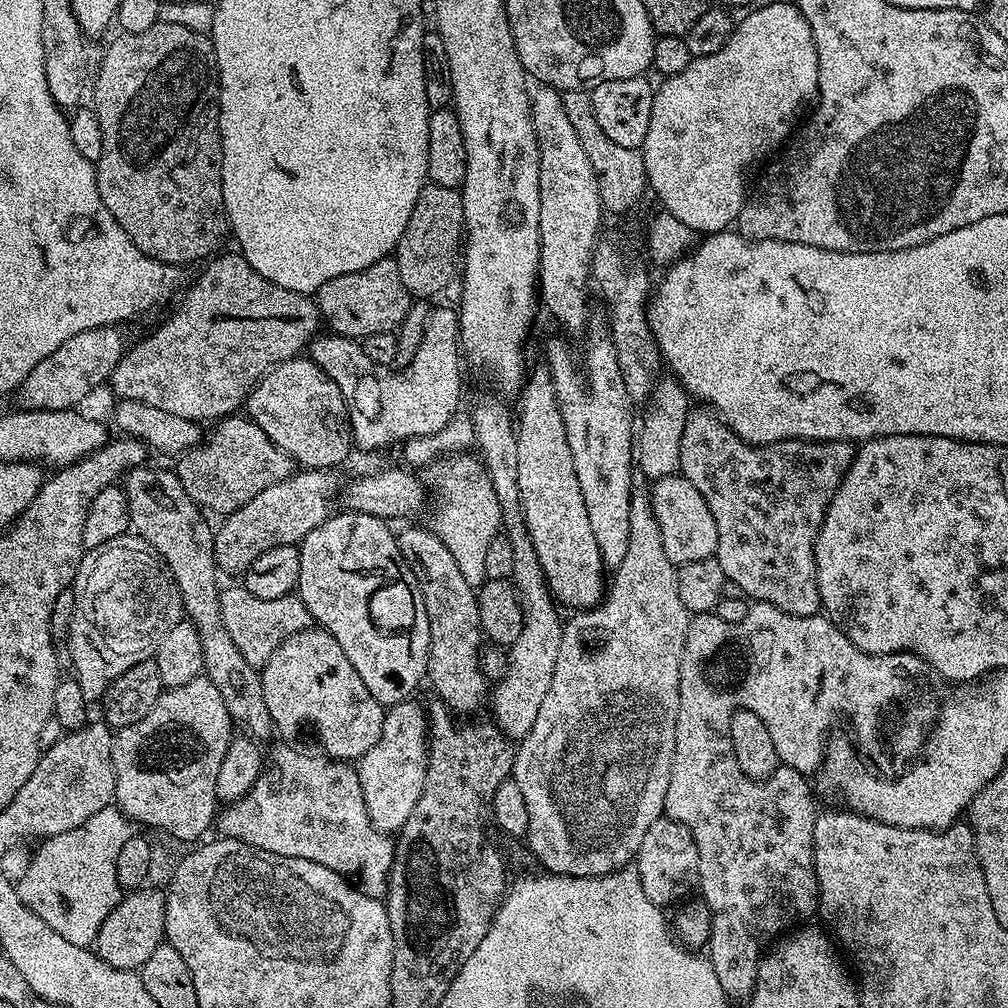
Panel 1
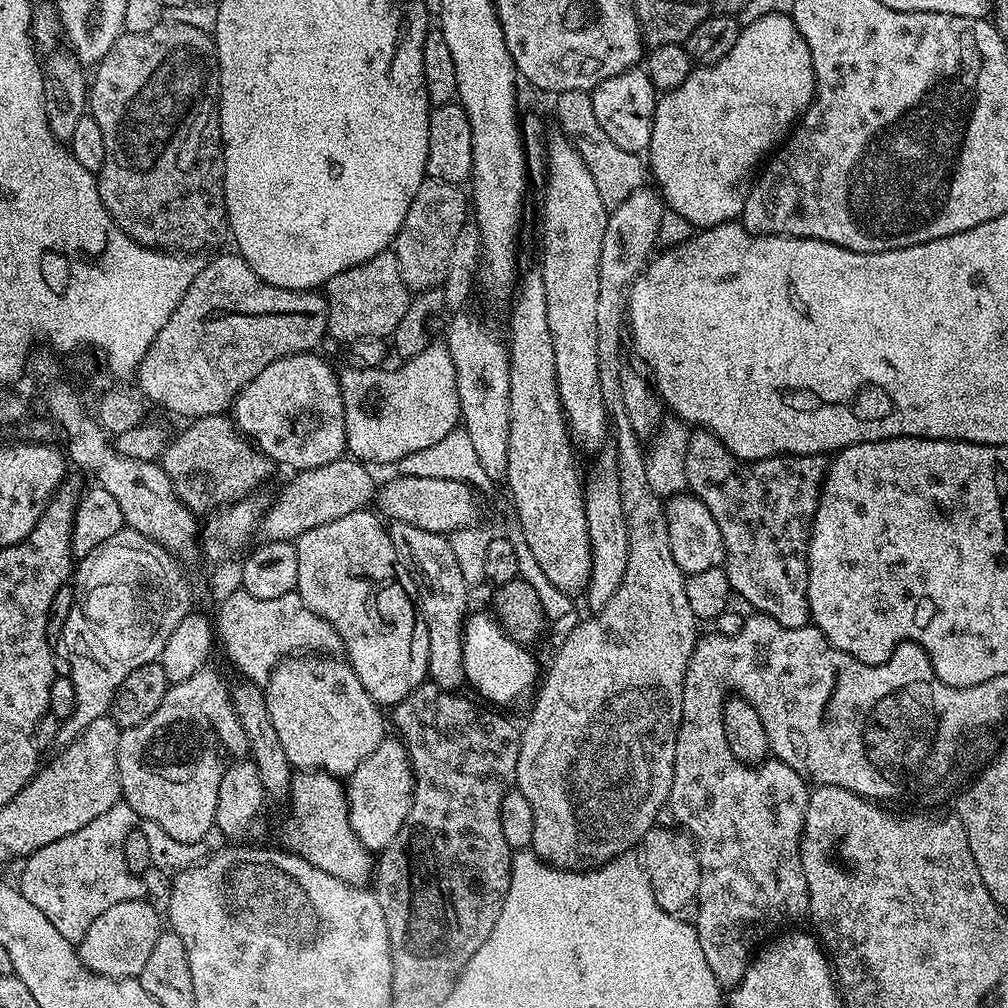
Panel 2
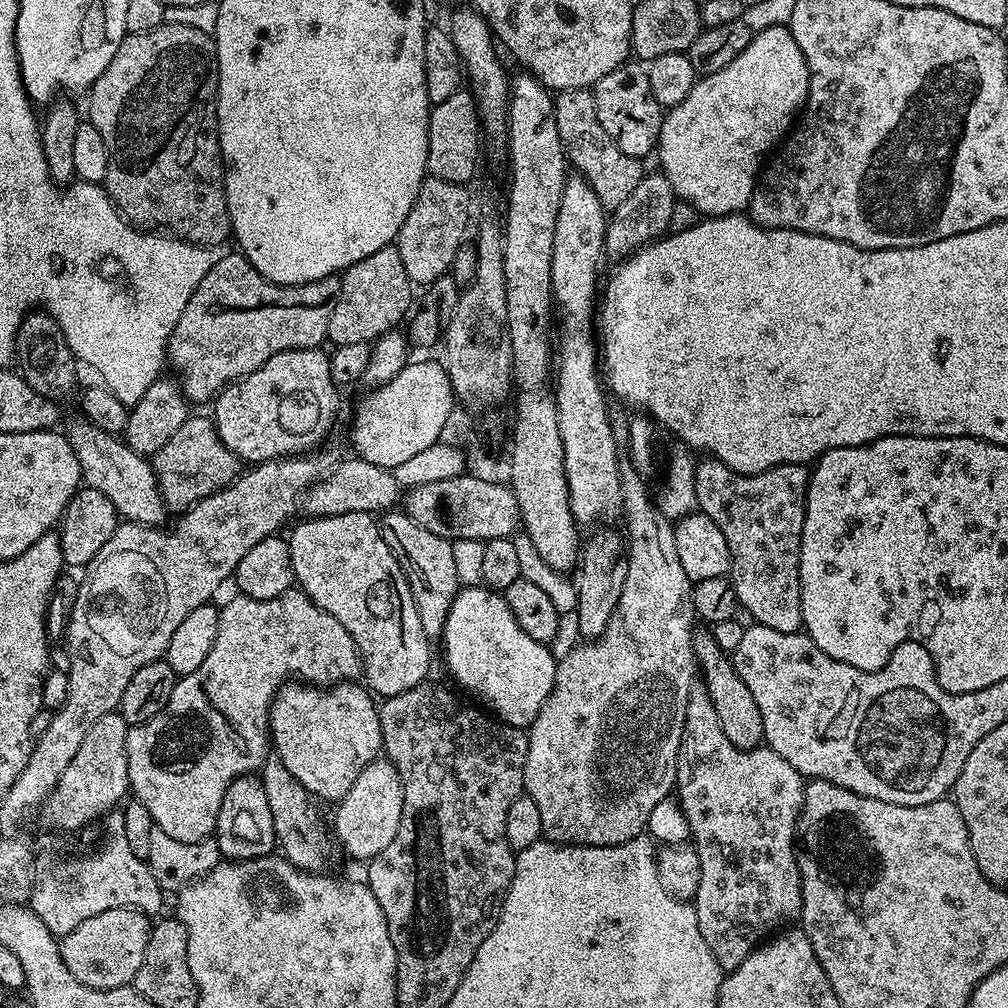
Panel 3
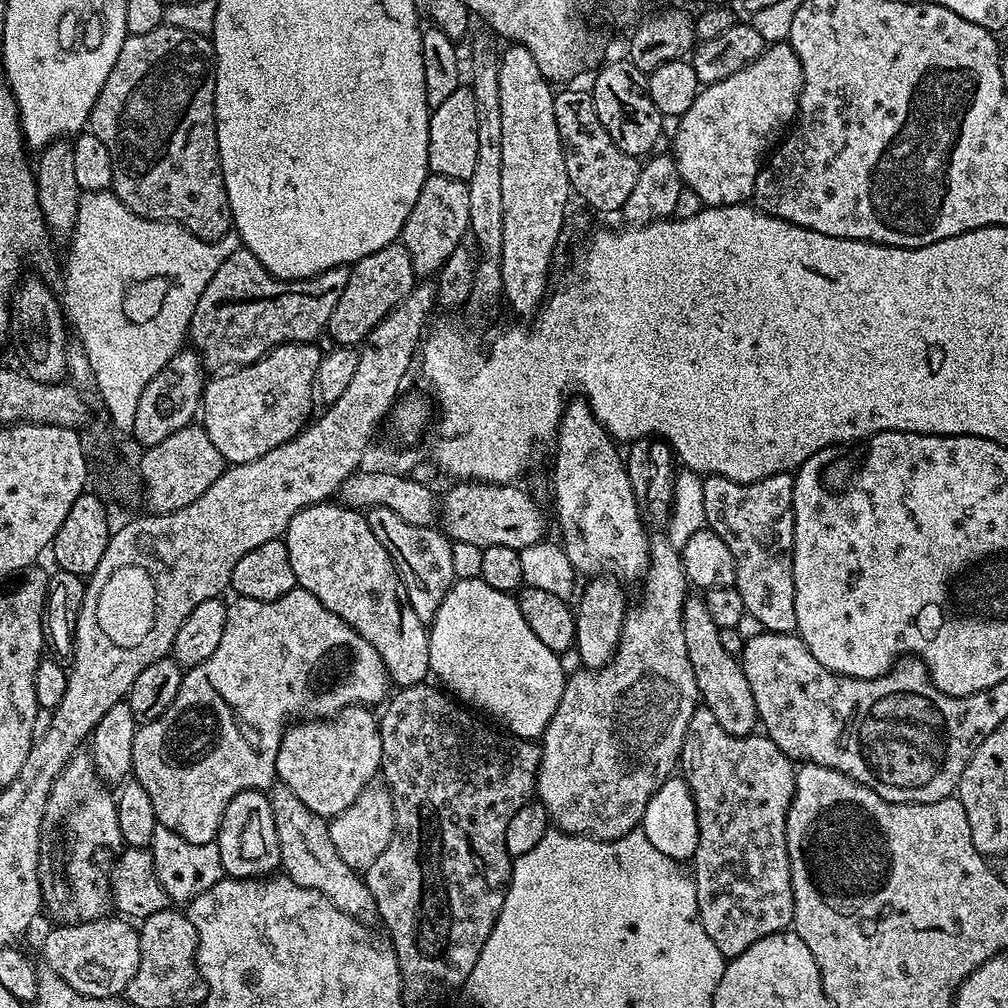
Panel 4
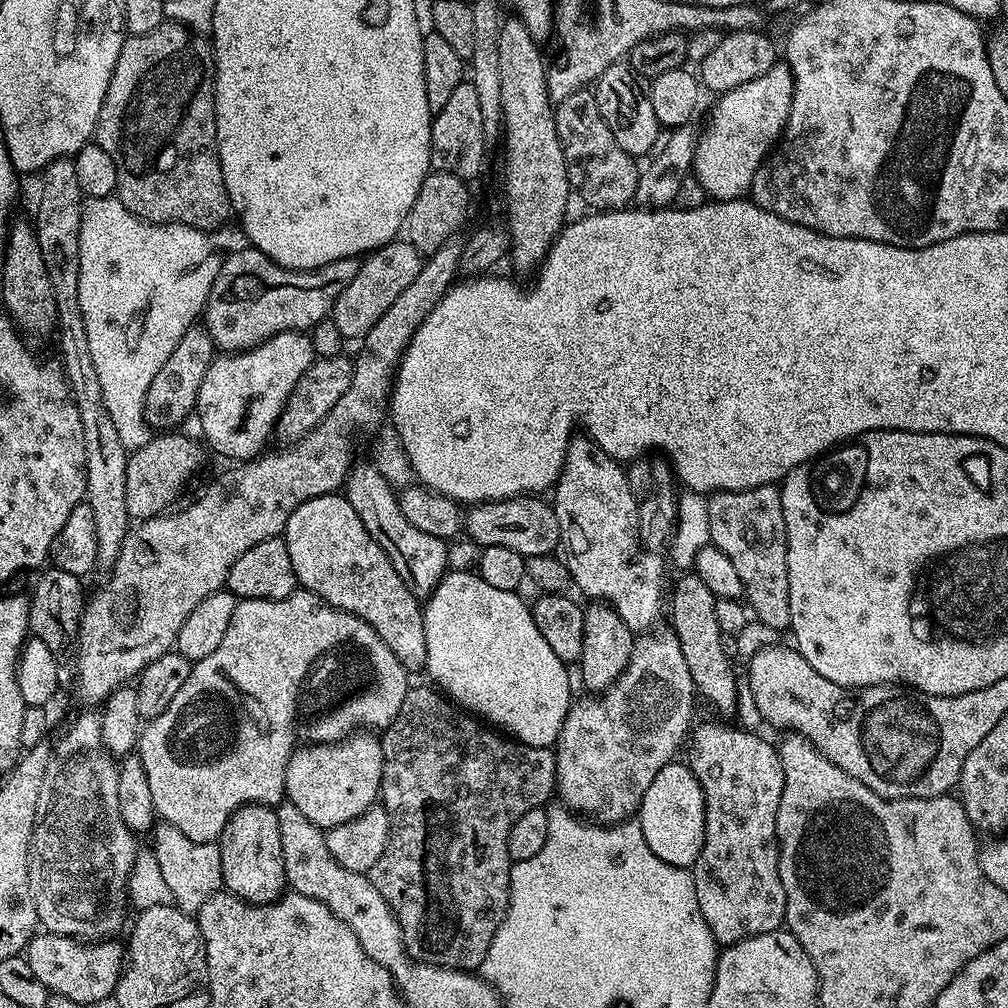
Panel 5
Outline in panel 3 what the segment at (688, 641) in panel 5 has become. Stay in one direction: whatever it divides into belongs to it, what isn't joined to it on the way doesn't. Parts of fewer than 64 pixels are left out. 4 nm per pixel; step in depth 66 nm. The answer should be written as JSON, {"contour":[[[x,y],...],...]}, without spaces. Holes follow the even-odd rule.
{"contour":[[[711,630],[693,631],[692,645],[696,651],[696,663],[702,673],[703,683],[714,702],[714,711],[718,714],[718,726],[722,726],[722,734],[730,738],[730,742],[738,750],[750,752],[759,749],[765,743],[764,727],[762,726],[762,710],[758,710],[758,702],[754,702],[754,694],[746,687],[746,682],[736,673],[729,653],[714,642]],[[761,744],[761,745],[760,745]]]}

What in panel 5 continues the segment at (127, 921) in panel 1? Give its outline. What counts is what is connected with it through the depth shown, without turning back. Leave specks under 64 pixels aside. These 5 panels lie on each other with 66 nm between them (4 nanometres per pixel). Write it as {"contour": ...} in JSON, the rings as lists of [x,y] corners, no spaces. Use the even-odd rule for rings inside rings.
{"contour":[[[40,930],[29,940],[26,958],[30,962],[30,970],[34,970],[34,978],[38,978],[49,993],[70,998],[70,1002],[77,1006],[96,1004],[115,993],[118,978],[124,972],[126,948],[123,943],[116,942],[112,938],[81,942],[71,936]]]}

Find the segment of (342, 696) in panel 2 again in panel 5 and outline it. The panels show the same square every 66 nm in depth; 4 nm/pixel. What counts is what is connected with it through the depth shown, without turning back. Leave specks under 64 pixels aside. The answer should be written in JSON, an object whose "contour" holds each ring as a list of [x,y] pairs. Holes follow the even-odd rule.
{"contour":[[[361,730],[335,744],[297,747],[286,766],[284,794],[287,803],[298,806],[319,828],[342,826],[377,803],[382,782],[382,746],[375,735]]]}

